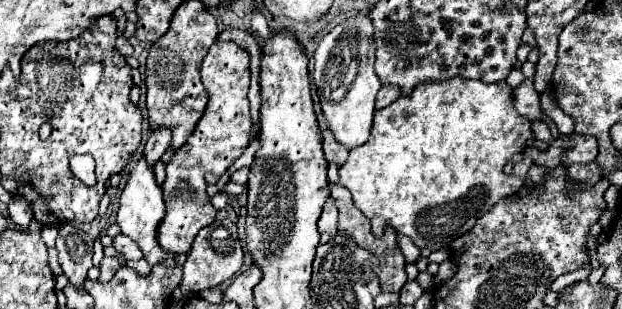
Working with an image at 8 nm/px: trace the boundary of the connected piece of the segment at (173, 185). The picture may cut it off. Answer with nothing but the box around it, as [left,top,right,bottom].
[159,42,249,254]

